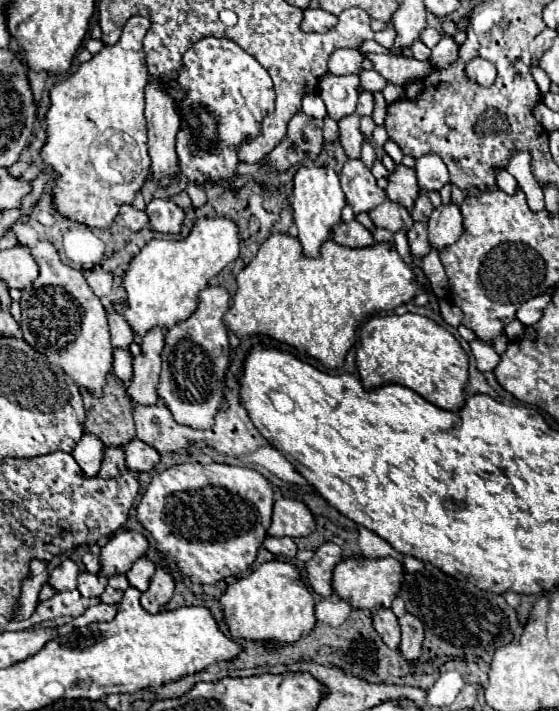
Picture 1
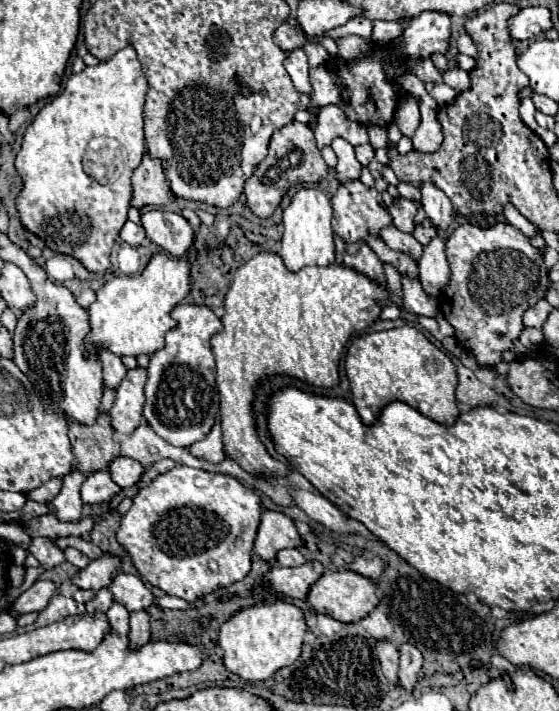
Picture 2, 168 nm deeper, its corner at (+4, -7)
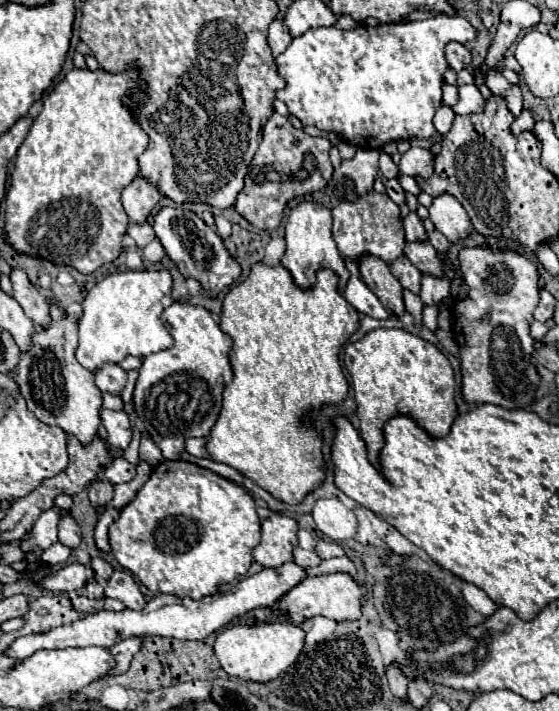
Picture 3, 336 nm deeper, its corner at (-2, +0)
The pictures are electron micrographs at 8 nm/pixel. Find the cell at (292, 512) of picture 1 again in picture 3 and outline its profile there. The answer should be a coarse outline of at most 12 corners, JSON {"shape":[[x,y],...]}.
{"shape":[[258,509],[262,541],[254,559],[262,567],[292,561],[296,519]]}

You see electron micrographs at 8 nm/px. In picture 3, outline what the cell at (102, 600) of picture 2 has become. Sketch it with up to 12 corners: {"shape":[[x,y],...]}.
{"shape":[[88,597],[72,599],[74,609],[96,613],[104,607],[102,599]]}

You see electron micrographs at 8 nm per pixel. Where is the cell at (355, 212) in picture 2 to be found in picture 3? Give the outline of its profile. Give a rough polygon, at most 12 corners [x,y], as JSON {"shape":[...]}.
{"shape":[[368,191],[332,209],[342,257],[402,255],[400,207]]}

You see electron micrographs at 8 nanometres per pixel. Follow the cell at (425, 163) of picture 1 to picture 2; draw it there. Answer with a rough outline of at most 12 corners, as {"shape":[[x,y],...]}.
{"shape":[[422,184],[422,208],[444,232],[454,220],[452,202],[434,184]]}

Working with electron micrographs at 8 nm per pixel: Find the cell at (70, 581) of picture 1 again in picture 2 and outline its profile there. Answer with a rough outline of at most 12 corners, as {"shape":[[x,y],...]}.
{"shape":[[36,580],[20,594],[10,612],[28,614],[46,608],[56,594],[50,580]]}

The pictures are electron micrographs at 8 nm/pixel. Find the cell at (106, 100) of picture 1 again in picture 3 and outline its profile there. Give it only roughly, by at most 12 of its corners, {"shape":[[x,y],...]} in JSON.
{"shape":[[136,63],[72,69],[16,153],[6,237],[94,273],[150,141]]}

